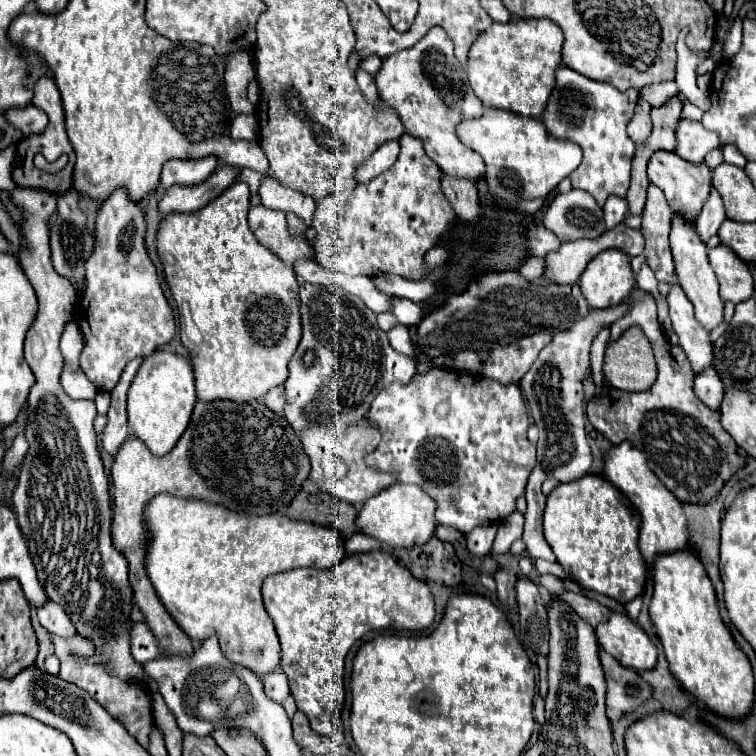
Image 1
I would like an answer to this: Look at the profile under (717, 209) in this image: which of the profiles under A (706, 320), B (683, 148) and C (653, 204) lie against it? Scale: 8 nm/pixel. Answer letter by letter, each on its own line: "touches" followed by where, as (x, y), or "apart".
A: touches (698, 234)
B: apart
C: apart

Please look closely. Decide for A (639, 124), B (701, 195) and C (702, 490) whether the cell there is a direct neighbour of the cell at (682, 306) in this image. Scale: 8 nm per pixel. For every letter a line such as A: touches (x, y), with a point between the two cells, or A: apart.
A: apart
B: apart
C: touches (686, 358)

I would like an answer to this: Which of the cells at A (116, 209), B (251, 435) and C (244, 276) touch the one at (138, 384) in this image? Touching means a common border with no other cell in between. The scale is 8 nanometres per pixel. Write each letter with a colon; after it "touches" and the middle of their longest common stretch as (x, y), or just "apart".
A: touches (152, 352)
B: touches (176, 441)
C: touches (193, 377)

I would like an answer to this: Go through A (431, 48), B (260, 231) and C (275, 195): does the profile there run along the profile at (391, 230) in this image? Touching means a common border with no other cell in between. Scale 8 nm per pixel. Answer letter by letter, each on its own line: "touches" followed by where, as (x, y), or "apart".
A: touches (424, 151)
B: touches (313, 249)
C: touches (312, 215)

